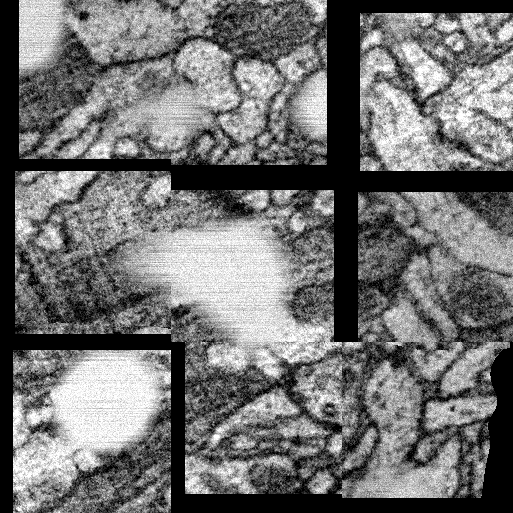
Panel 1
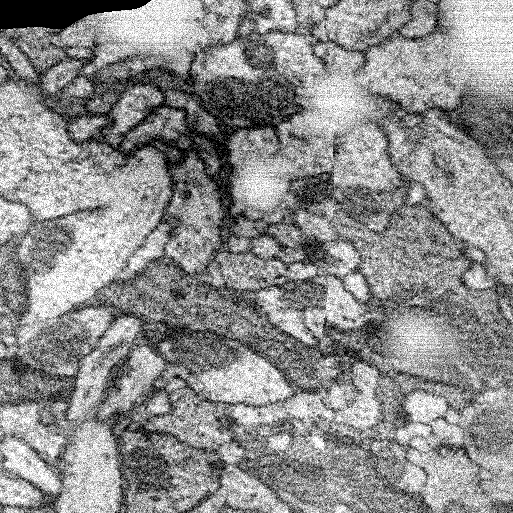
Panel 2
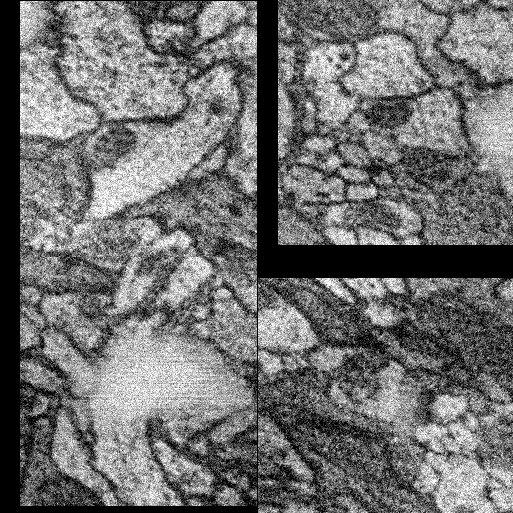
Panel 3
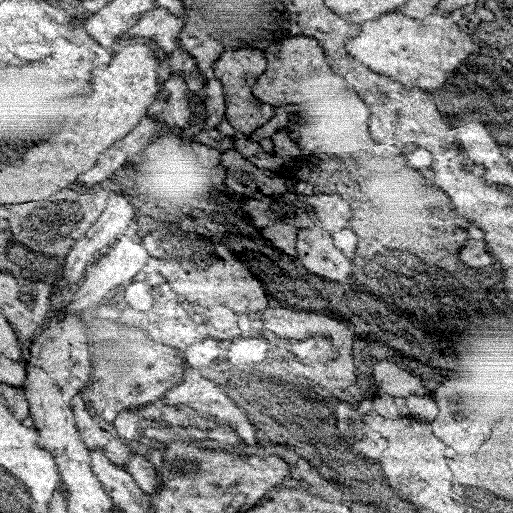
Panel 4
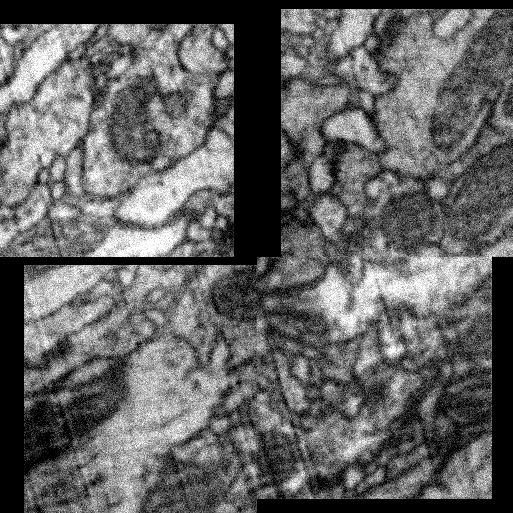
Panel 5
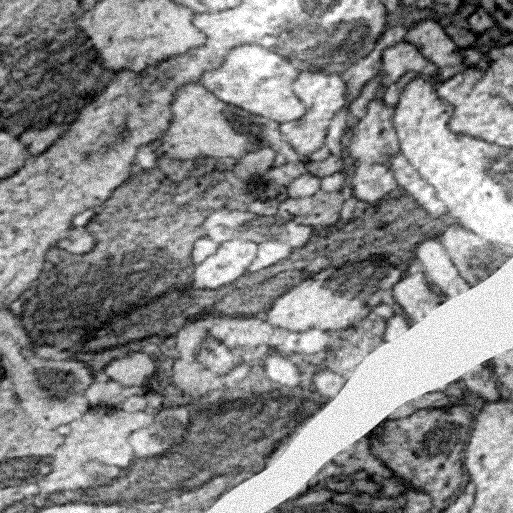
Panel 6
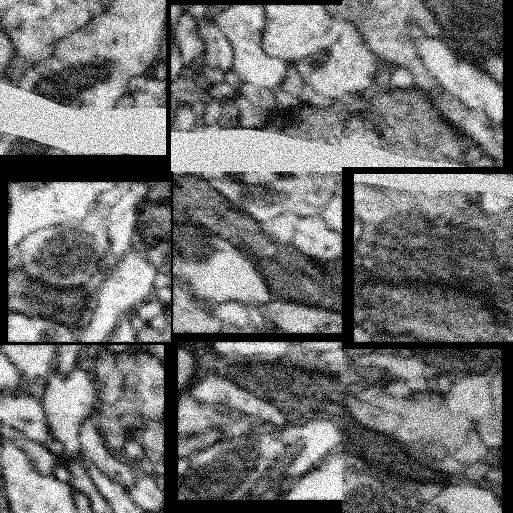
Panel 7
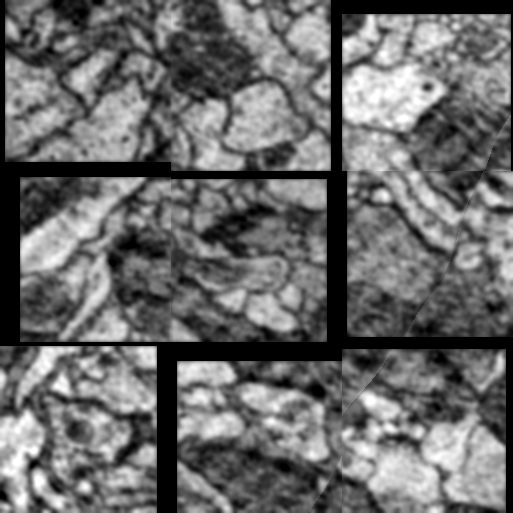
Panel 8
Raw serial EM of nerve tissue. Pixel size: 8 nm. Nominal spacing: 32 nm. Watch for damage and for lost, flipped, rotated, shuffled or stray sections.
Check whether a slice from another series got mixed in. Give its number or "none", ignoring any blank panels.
5

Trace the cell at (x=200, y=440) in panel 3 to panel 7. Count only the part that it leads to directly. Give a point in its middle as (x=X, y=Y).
(x=133, y=451)

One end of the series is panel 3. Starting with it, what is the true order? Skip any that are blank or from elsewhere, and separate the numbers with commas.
3, 2, 6, 4, 1, 8, 7

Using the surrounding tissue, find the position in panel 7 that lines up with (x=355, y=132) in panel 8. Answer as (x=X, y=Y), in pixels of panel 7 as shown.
(x=372, y=4)

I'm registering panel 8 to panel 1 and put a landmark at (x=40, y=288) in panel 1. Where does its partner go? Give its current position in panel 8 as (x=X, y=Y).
(x=471, y=308)

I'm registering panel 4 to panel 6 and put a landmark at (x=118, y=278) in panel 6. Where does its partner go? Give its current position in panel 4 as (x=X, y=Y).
(x=425, y=286)

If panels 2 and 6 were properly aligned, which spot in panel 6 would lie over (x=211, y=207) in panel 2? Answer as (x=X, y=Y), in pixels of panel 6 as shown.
(x=358, y=147)

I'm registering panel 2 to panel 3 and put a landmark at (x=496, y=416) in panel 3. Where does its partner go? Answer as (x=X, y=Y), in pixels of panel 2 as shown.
(x=476, y=407)

